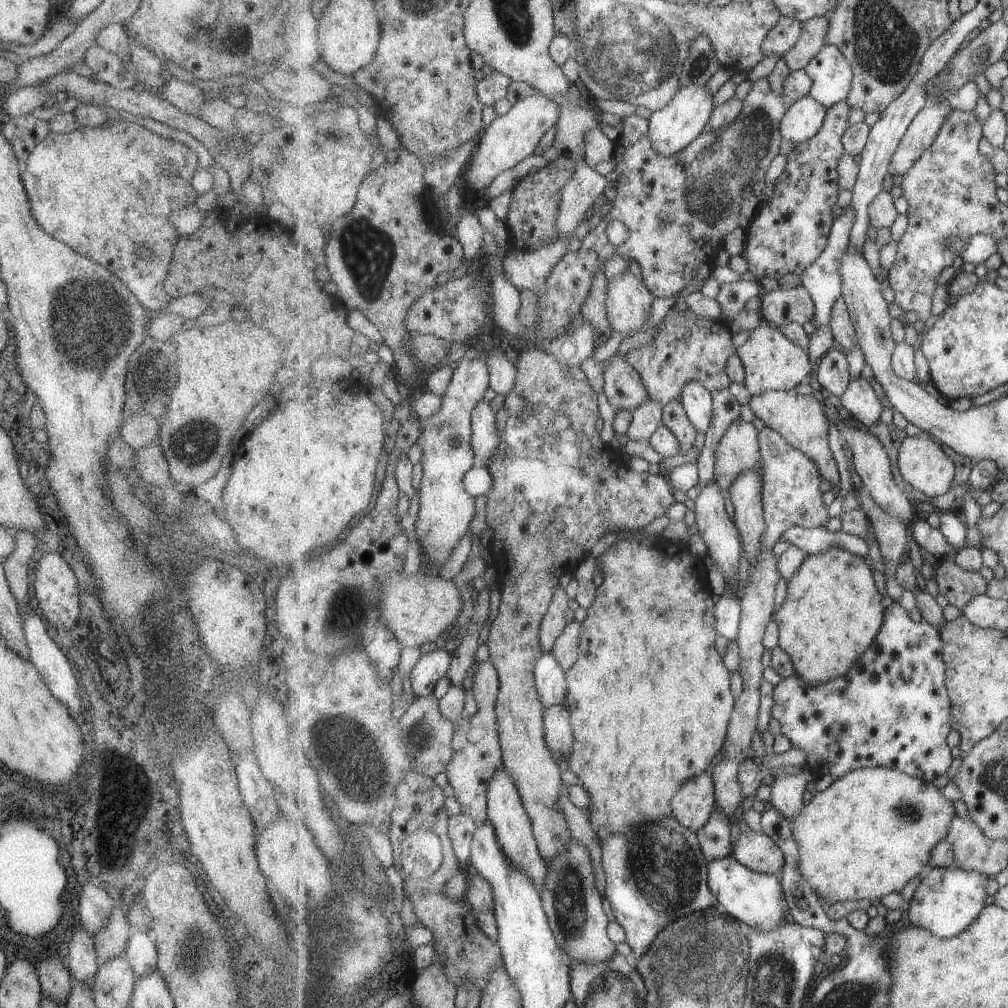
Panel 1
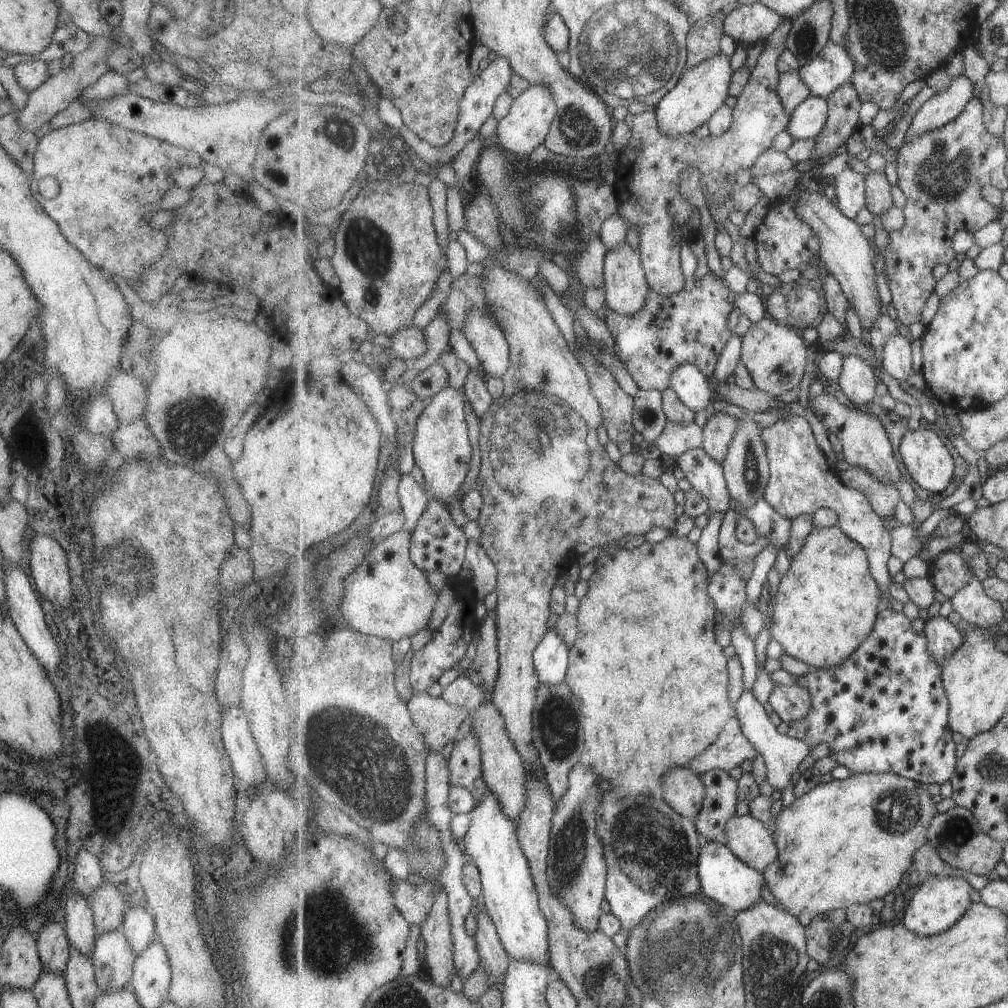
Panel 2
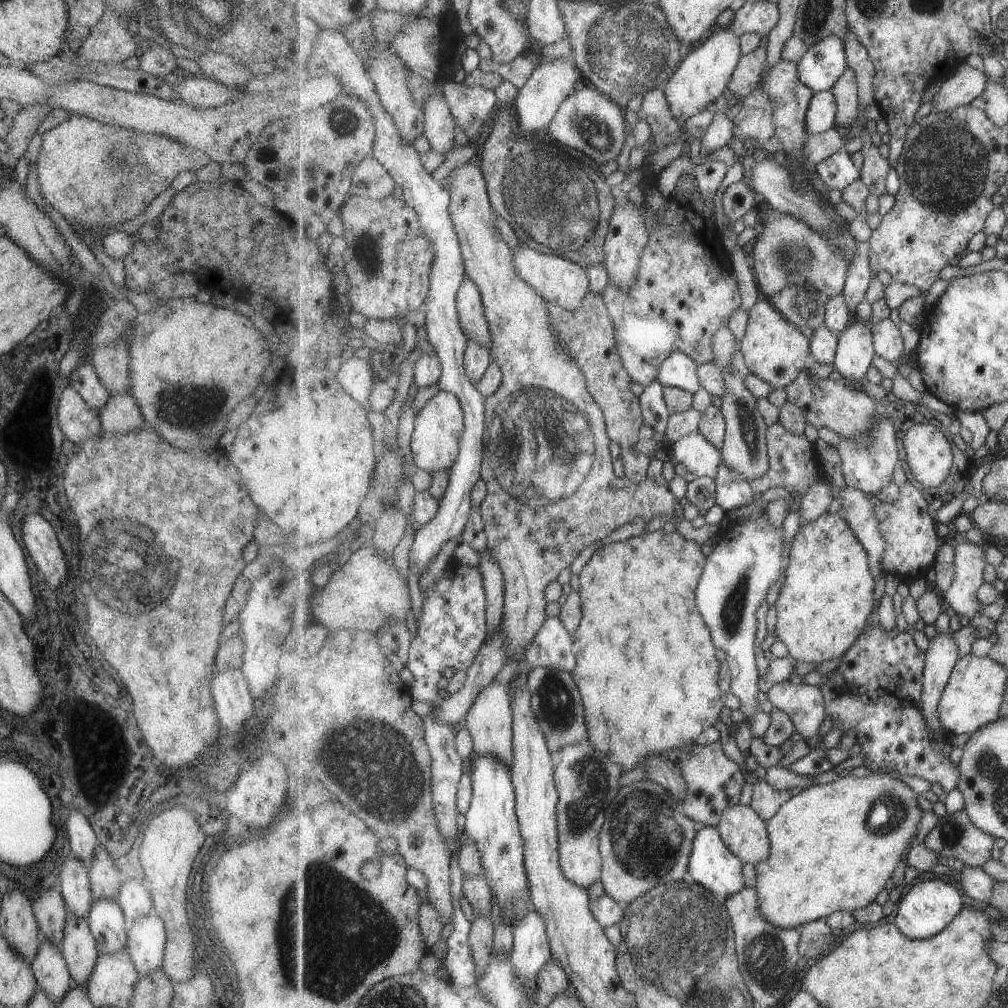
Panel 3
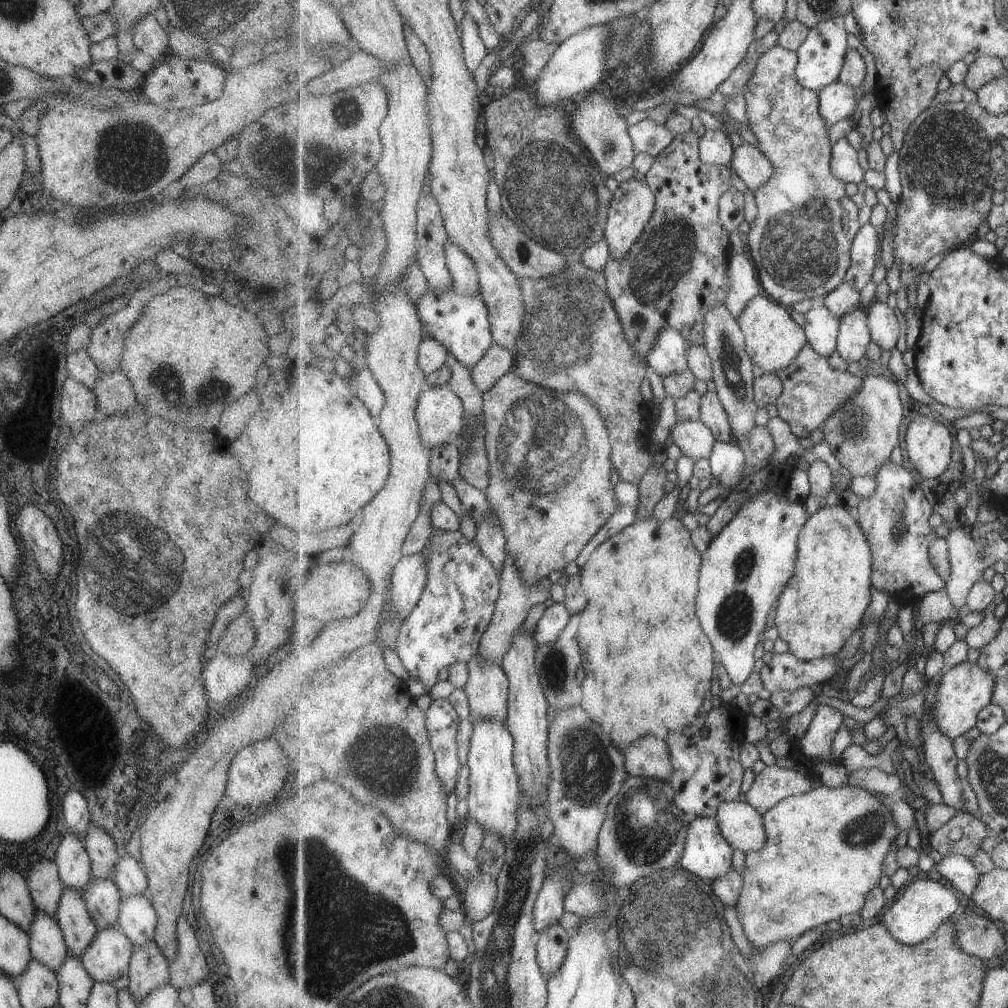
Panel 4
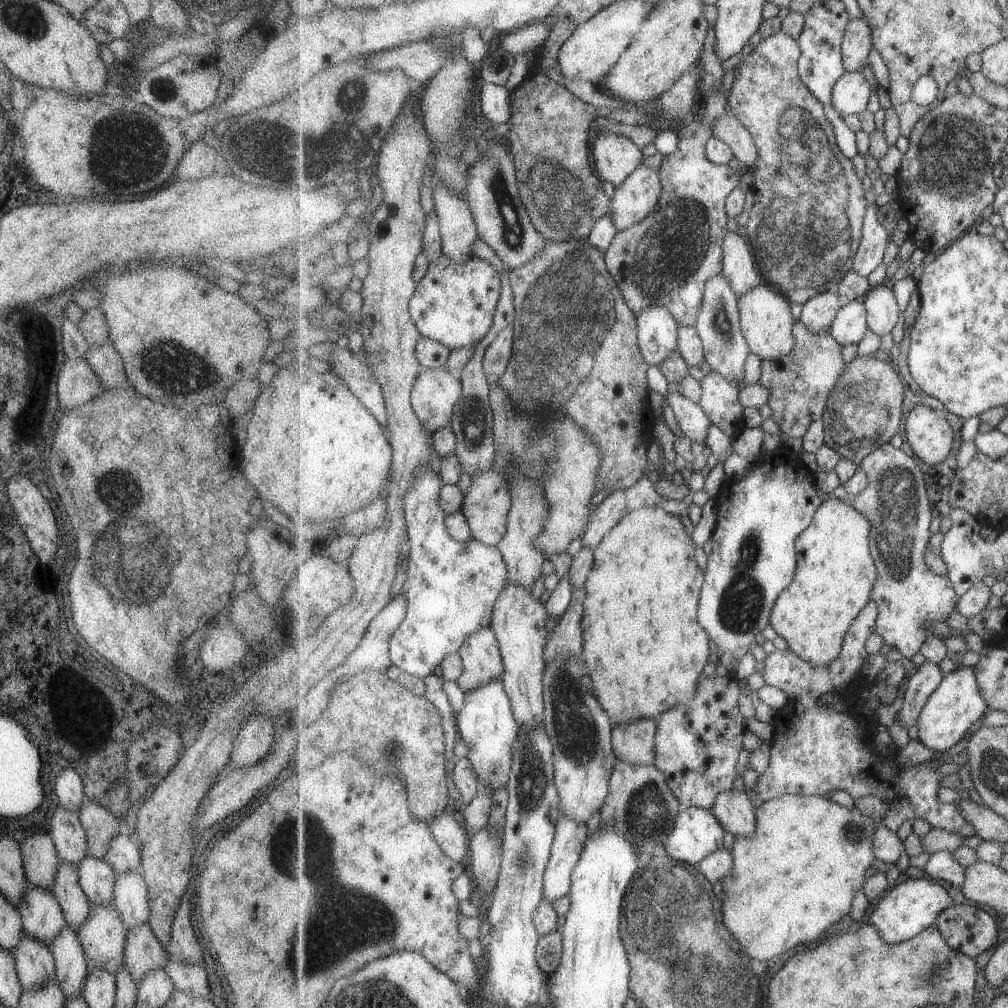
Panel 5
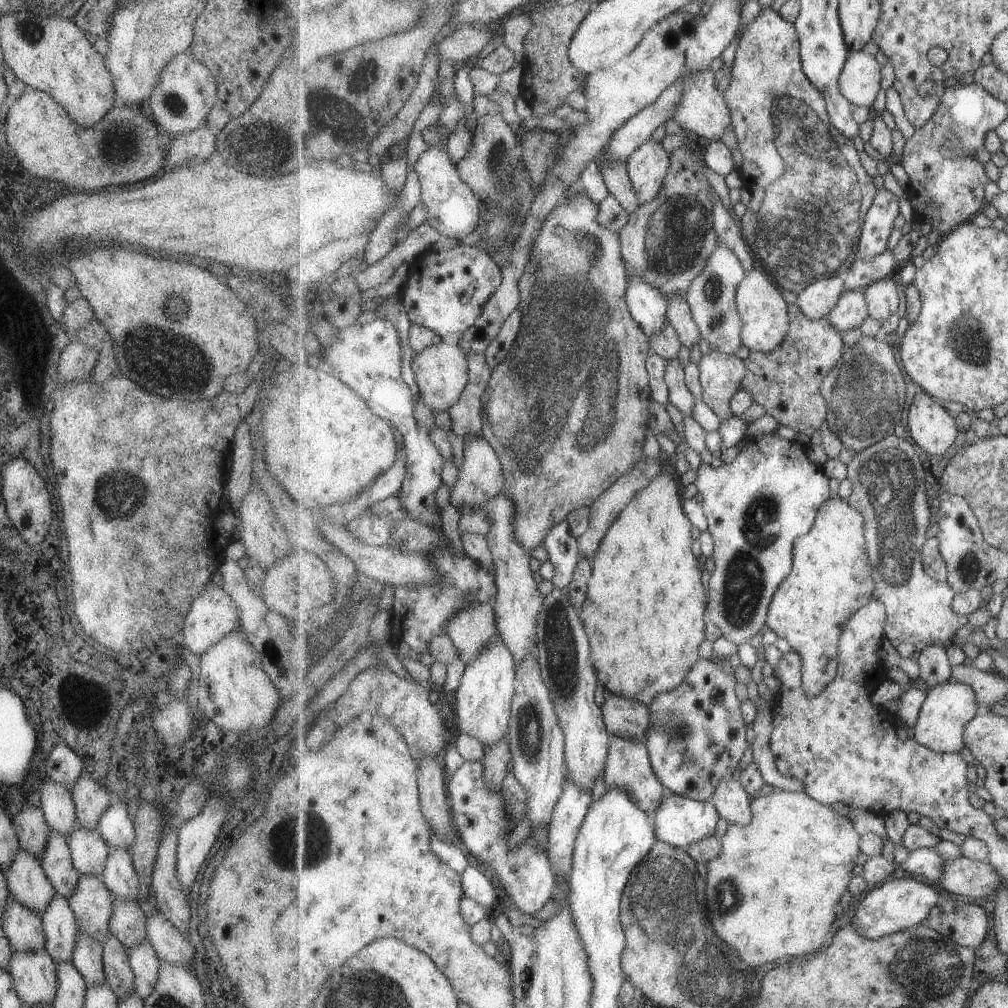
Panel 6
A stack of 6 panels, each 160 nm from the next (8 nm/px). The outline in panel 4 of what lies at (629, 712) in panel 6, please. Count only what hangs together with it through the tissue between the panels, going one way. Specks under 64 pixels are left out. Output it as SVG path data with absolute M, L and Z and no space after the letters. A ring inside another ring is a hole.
M655 735L638 738L626 751L626 767L636 777L653 777L669 781L674 771L670 746Z

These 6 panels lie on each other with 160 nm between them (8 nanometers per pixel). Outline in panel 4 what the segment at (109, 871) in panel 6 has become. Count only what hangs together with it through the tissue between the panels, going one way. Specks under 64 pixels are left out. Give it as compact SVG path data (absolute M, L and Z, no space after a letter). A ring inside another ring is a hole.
M147 894L122 898L116 927L131 941L133 947L153 941L156 924L156 912Z

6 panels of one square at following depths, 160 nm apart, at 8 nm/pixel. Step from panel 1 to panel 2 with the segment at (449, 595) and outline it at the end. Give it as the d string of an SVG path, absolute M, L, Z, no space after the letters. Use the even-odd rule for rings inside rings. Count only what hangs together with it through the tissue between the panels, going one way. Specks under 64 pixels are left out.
M399 531L373 546L363 564L347 576L345 594L336 613L336 621L367 635L397 642L428 628L439 600L427 580L427 573L411 558L412 534Z

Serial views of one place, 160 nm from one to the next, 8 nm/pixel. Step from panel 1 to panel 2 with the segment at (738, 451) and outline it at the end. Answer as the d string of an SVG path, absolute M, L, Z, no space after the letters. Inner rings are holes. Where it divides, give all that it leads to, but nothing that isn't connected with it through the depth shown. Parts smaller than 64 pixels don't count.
M709 413L708 421L703 430L704 442L702 448L711 454L715 460L723 463L730 450L731 440L735 437L738 422L735 416L725 413Z

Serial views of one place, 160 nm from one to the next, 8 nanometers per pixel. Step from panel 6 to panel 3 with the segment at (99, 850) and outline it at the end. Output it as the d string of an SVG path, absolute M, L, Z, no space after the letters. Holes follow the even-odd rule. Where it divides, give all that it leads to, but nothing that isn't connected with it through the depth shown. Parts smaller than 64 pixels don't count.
M109 899L92 902L85 919L98 955L126 950L127 926L117 903Z

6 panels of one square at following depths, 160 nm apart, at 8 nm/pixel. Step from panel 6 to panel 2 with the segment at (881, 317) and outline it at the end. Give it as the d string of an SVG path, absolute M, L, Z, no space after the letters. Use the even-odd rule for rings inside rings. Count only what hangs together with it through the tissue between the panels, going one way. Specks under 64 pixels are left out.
M889 334L883 346L882 365L896 380L907 380L913 372L913 350L911 343L901 334Z

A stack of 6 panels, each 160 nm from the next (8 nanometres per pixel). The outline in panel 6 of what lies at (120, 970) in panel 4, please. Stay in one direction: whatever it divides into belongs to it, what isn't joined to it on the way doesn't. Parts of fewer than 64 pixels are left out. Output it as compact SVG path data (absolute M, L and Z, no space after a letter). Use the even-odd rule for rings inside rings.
M78 875L75 890L67 899L78 930L99 944L107 938L114 896L97 875Z

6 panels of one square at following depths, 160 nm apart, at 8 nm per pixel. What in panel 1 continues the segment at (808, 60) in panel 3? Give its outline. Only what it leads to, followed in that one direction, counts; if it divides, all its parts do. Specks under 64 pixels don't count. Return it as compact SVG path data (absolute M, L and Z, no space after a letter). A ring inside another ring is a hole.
M826 44L810 60L805 69L814 82L810 95L815 100L823 103L823 106L826 106L828 110L838 102L848 100L854 80L854 68L851 66L850 59L842 53L842 50L837 45Z

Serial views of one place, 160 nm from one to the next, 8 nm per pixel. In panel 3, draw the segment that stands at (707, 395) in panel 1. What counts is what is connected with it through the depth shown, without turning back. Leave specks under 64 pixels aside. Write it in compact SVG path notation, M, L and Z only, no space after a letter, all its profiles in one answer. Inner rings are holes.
M681 351L671 356L661 365L657 380L664 386L679 387L697 394L702 384L698 375L699 363Z

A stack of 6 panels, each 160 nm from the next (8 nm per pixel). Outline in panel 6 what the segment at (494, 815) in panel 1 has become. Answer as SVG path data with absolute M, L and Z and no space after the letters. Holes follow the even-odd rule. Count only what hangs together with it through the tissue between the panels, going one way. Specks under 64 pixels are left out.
M491 599L482 605L466 607L448 622L446 632L466 665L471 664L492 644L493 637L498 632L495 603L496 599Z

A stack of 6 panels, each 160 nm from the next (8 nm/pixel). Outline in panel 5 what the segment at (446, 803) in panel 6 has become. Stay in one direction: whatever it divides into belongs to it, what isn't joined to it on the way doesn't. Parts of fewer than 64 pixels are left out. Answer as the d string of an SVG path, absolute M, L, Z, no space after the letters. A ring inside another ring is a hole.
M439 813L427 821L435 840L455 862L466 863L471 854L469 834L461 828L461 824L449 814Z

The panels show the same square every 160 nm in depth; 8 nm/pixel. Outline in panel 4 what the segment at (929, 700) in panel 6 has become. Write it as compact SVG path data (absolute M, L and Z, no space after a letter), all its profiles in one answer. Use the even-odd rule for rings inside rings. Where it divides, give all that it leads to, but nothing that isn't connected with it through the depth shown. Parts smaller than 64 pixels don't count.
M962 662L945 672L938 688L938 701L931 712L941 732L953 739L977 726L977 714L993 703L995 685L992 672L973 662Z

